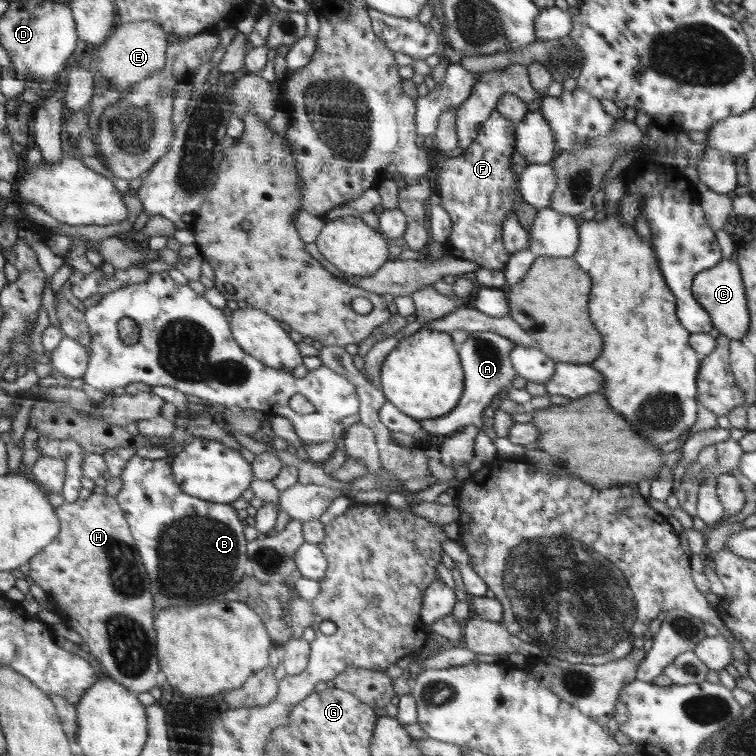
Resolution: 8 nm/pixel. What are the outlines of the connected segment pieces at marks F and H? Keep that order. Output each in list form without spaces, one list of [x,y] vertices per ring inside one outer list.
[[[492,112],[481,124],[475,140],[466,151],[452,159],[441,155],[432,179],[440,197],[439,205],[452,221],[452,232],[444,243],[450,257],[470,260],[476,262],[480,269],[490,270],[505,268],[510,260],[510,253],[502,244],[500,220],[506,224],[508,214],[514,212],[516,199],[522,199],[522,174],[512,172],[514,162],[510,152],[514,152],[514,126],[502,114]]]
[[[93,493],[86,500],[80,499],[76,503],[64,503],[55,510],[58,511],[62,530],[59,533],[59,537],[52,541],[41,553],[36,554],[31,561],[30,576],[34,580],[34,584],[38,584],[47,593],[48,601],[64,618],[66,625],[76,631],[76,634],[79,634],[84,640],[83,642],[88,644],[90,648],[89,652],[100,662],[106,676],[123,684],[128,690],[136,690],[137,693],[150,691],[150,688],[156,686],[158,672],[161,672],[161,666],[158,666],[159,660],[156,660],[156,634],[154,634],[154,628],[152,628],[152,622],[154,622],[154,616],[152,616],[154,606],[152,606],[152,602],[154,600],[152,600],[152,594],[150,594],[150,582],[148,582],[147,570],[143,566],[142,556],[139,554],[136,541],[131,536],[123,510],[120,509],[114,497]]]

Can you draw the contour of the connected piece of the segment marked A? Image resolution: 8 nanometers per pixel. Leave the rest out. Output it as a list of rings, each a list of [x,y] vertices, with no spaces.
[[[484,331],[469,333],[468,339],[462,344],[458,351],[464,368],[464,394],[452,412],[444,414],[443,417],[421,420],[420,428],[429,437],[436,436],[441,439],[443,435],[450,436],[465,426],[474,425],[477,429],[484,430],[489,438],[494,439],[498,437],[494,428],[485,426],[481,416],[483,412],[490,412],[503,394],[513,388],[512,380],[516,378],[517,372],[510,360],[510,350],[514,343],[495,332]]]

